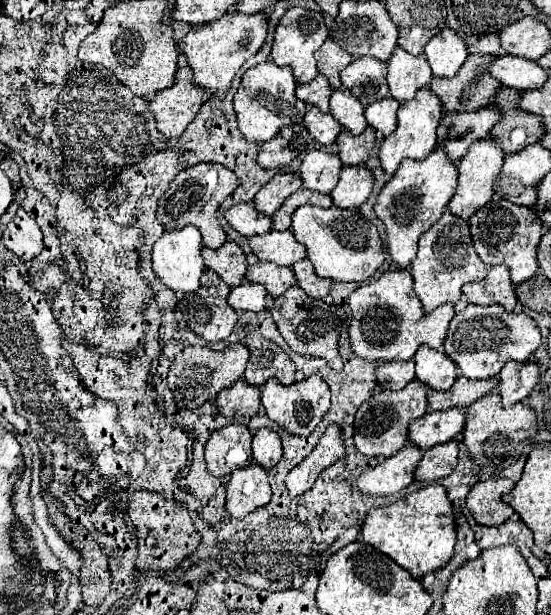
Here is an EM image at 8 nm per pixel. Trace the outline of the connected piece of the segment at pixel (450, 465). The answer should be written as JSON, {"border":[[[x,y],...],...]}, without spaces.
{"border":[[[450,440],[444,446],[428,448],[422,456],[422,462],[416,468],[416,474],[414,474],[416,480],[434,482],[452,474],[458,464],[458,452],[460,452],[460,446],[456,440]]]}

